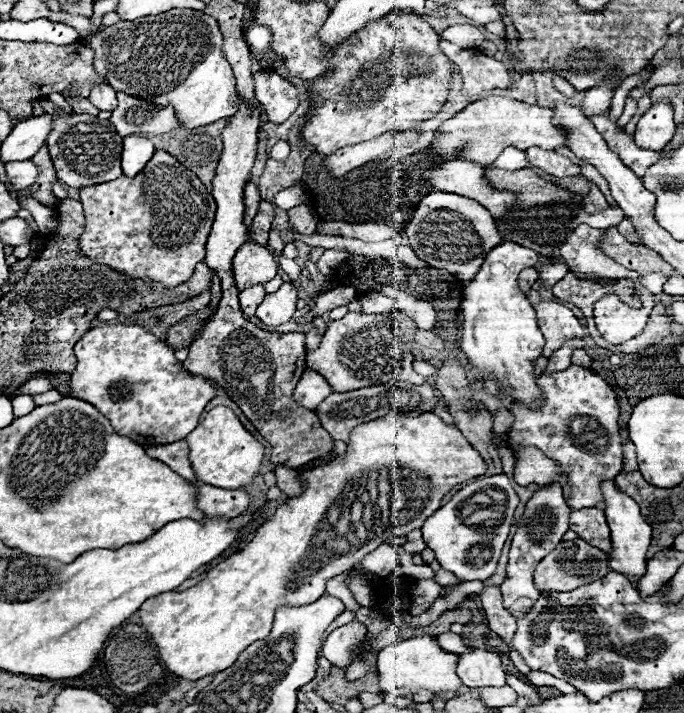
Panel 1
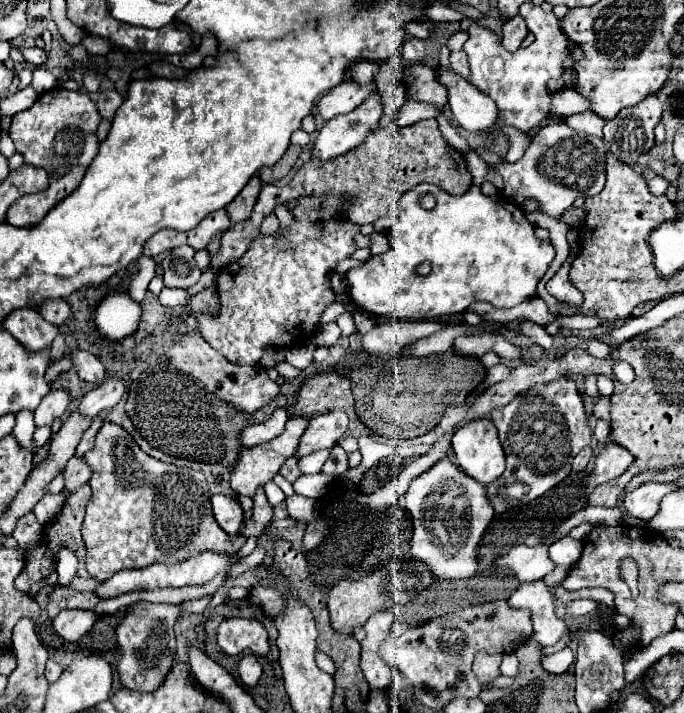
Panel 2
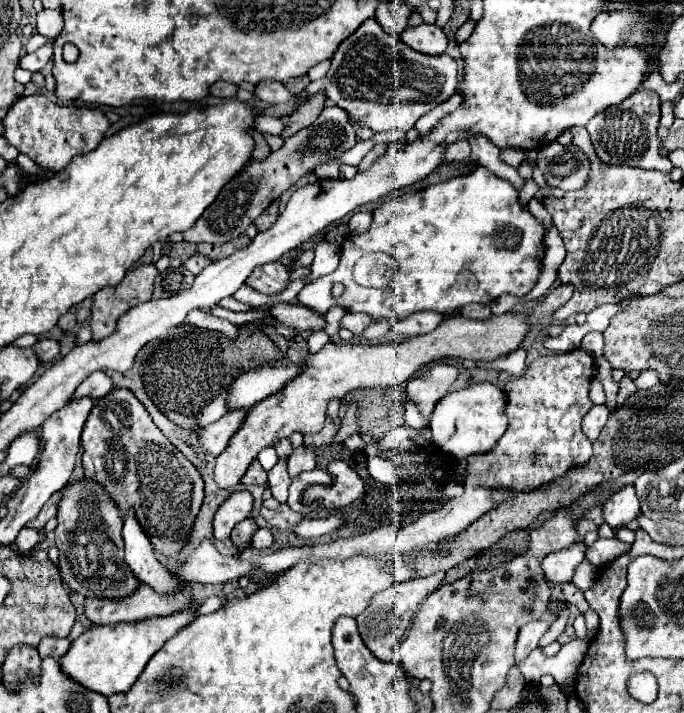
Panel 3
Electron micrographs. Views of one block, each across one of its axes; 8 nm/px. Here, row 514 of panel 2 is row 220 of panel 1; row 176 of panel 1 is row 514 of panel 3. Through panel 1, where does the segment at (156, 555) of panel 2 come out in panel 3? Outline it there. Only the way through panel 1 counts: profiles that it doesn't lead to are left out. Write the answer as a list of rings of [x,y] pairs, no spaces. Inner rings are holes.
[[[126,388],[112,390],[102,400],[96,400],[96,406],[90,412],[90,418],[82,430],[82,446],[84,478],[96,480],[104,486],[108,496],[112,496],[112,500],[116,502],[116,508],[120,510],[122,518],[128,516],[130,510],[136,514],[138,524],[142,524],[142,530],[148,534],[156,552],[176,558],[180,550],[188,544],[192,524],[204,500],[204,482],[194,464],[154,426],[146,408]]]

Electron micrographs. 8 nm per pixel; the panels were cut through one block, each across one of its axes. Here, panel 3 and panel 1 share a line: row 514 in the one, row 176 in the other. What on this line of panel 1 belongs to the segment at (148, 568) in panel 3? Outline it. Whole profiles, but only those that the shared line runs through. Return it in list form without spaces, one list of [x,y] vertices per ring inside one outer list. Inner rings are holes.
[[[126,136],[122,148],[122,170],[128,178],[134,178],[146,164],[148,158],[156,152],[152,140],[142,136]]]

